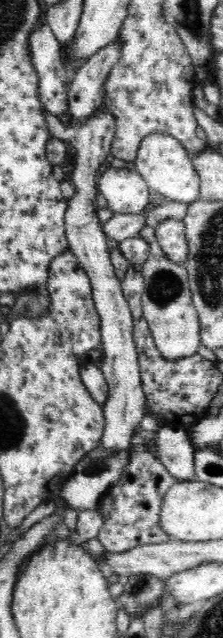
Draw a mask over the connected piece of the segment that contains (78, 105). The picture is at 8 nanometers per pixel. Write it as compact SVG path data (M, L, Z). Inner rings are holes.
M114 40L71 72L70 83L67 85L67 111L71 119L80 121L92 115L101 85L107 76L105 71L112 67L112 63L116 63L119 55L120 43Z

